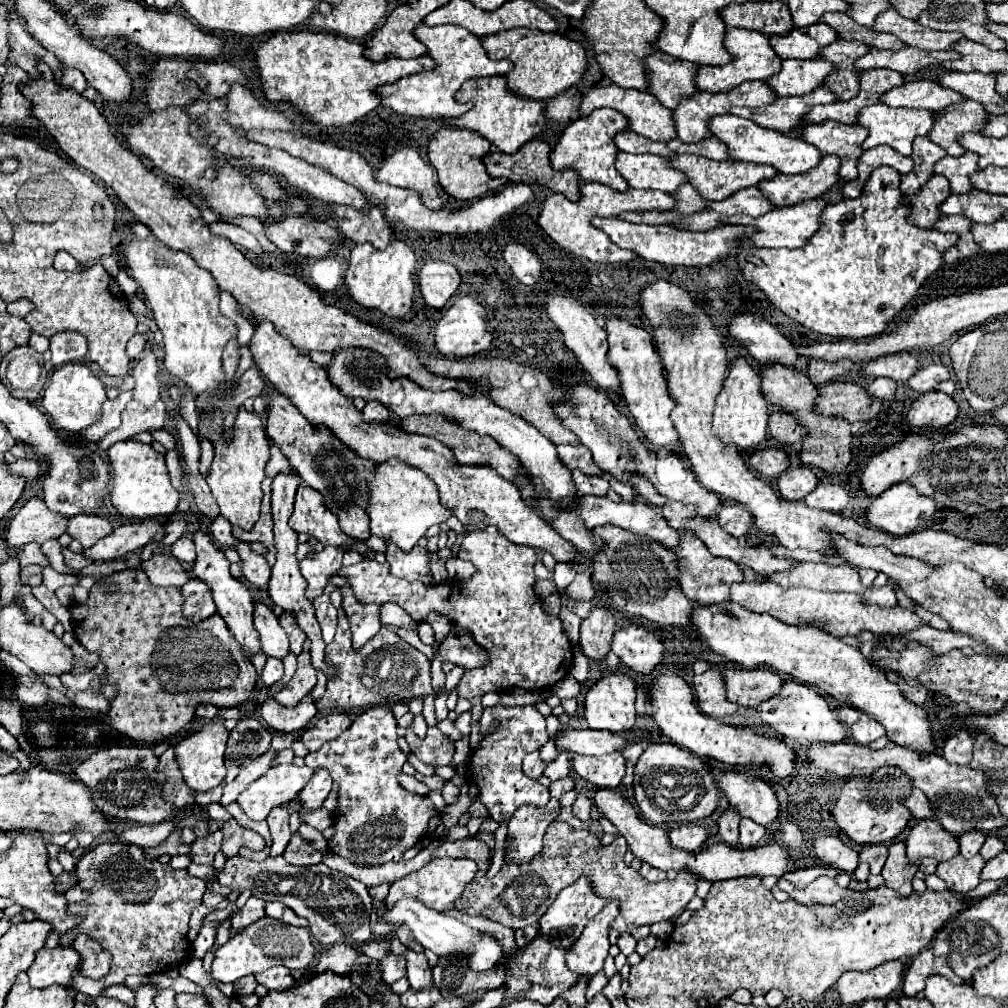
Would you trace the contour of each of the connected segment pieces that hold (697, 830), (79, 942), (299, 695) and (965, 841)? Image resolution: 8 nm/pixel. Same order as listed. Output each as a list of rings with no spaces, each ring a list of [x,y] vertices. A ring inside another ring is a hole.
[[[684,823],[684,825],[678,825],[674,827],[670,833],[670,843],[672,847],[678,847],[678,849],[684,849],[684,851],[696,851],[702,847],[702,843],[706,841],[708,833],[704,827],[696,825],[696,823]]]
[[[78,935],[76,941],[72,943],[72,947],[80,953],[82,957],[82,967],[80,973],[84,977],[92,977],[92,979],[100,979],[110,971],[110,961],[112,957],[108,955],[108,951],[104,951],[100,947],[100,943],[96,943],[94,939],[90,939],[88,935]]]
[[[304,643],[304,651],[298,655],[298,669],[290,683],[274,697],[278,703],[286,707],[296,707],[316,685],[316,669],[310,663],[310,643]]]
[[[968,831],[968,833],[960,835],[960,855],[974,857],[980,851],[984,839],[986,839],[986,835],[980,831]]]

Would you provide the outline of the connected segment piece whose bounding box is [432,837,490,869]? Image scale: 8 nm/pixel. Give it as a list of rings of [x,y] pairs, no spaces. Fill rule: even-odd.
[[[476,837],[470,839],[462,839],[462,841],[444,841],[434,853],[432,859],[436,857],[452,857],[452,859],[472,859],[478,869],[486,869],[488,867],[488,847],[478,841]]]

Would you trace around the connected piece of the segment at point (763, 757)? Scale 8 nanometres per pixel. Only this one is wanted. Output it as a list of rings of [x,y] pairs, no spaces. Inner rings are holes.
[[[664,671],[658,675],[658,679],[654,681],[654,685],[650,687],[650,695],[652,695],[652,717],[658,723],[658,727],[662,729],[664,735],[668,735],[672,739],[674,745],[688,749],[690,753],[698,755],[698,757],[708,757],[708,759],[716,759],[724,765],[744,765],[744,767],[768,767],[772,771],[772,775],[776,779],[788,779],[796,775],[796,761],[806,761],[794,747],[790,747],[788,743],[780,741],[780,739],[772,739],[772,737],[764,737],[758,735],[754,729],[748,727],[732,727],[726,725],[718,719],[706,717],[698,711],[698,707],[694,705],[694,695],[690,685],[670,673]]]

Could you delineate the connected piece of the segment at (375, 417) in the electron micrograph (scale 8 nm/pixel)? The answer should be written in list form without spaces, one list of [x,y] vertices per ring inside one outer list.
[[[368,401],[362,409],[362,417],[366,423],[386,423],[390,419],[388,409],[378,401]]]

